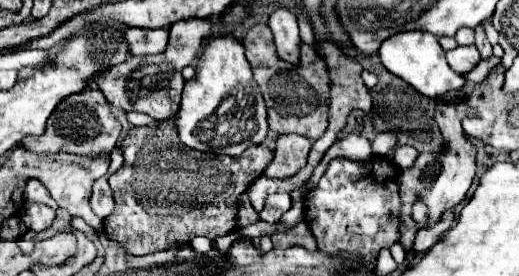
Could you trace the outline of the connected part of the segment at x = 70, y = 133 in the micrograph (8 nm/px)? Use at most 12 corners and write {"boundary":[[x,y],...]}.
{"boundary":[[100,90],[64,98],[36,154],[108,156],[120,122]]}

